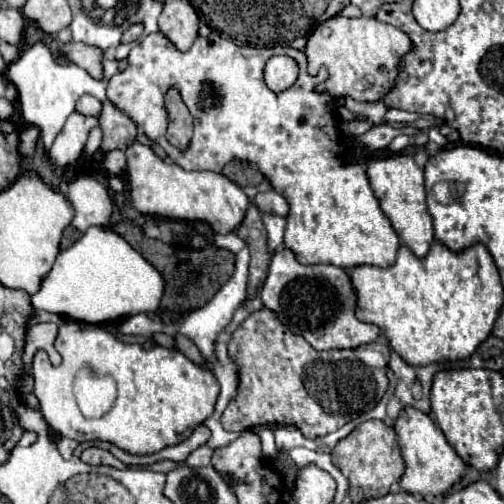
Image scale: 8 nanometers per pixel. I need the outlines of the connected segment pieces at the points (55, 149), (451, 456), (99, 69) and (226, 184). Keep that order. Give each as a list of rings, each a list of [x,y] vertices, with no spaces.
[[[73,112],[71,118],[67,118],[59,138],[51,146],[49,158],[57,166],[67,166],[67,164],[73,164],[75,160],[79,160],[83,146],[87,142],[87,134],[93,126],[97,126],[97,118]]]
[[[401,410],[395,422],[397,442],[401,446],[401,454],[405,460],[405,474],[399,480],[399,488],[407,494],[419,496],[437,496],[447,494],[453,484],[461,482],[467,470],[467,464],[457,456],[457,452],[447,444],[443,432],[427,414],[419,414],[419,410]]]
[[[71,42],[63,48],[63,54],[75,62],[77,66],[81,66],[83,70],[87,70],[95,80],[103,80],[103,50],[97,46],[89,46],[83,42]]]
[[[135,142],[127,148],[127,178],[131,204],[141,214],[157,214],[179,220],[201,220],[207,222],[215,234],[231,234],[245,218],[249,198],[243,190],[215,172],[185,172],[173,162],[161,160],[149,146]]]

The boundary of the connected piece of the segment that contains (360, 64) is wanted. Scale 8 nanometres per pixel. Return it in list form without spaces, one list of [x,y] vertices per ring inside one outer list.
[[[335,16],[321,22],[315,32],[307,40],[307,62],[309,74],[317,76],[317,72],[325,66],[327,80],[315,86],[315,92],[327,92],[331,98],[353,98],[357,102],[379,102],[383,100],[395,86],[399,64],[405,54],[409,54],[413,42],[409,36],[377,18],[359,16],[345,18]]]

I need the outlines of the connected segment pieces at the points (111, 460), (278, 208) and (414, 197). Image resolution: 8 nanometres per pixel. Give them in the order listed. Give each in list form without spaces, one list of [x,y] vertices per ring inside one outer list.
[[[87,448],[87,450],[81,454],[81,458],[83,458],[87,464],[91,464],[91,466],[99,466],[99,464],[109,464],[109,466],[113,466],[113,468],[125,468],[125,466],[127,466],[127,464],[123,464],[121,460],[117,460],[111,452],[101,450],[101,448]]]
[[[275,190],[257,194],[255,204],[265,214],[277,214],[277,216],[283,216],[283,218],[287,218],[287,214],[289,214],[289,202],[281,194],[277,194]]]
[[[395,154],[395,156],[369,160],[367,176],[369,176],[371,188],[381,204],[381,210],[391,220],[391,226],[395,228],[401,242],[405,246],[409,246],[417,258],[425,258],[435,236],[433,236],[433,218],[427,210],[427,200],[425,200],[423,168],[417,166],[411,156]]]

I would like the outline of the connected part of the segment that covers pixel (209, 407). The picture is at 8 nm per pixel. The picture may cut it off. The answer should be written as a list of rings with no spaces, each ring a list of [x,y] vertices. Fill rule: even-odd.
[[[65,322],[59,326],[57,338],[55,338],[55,348],[61,354],[63,362],[59,366],[53,366],[49,362],[49,356],[45,354],[45,350],[39,350],[33,358],[31,374],[35,378],[35,396],[39,400],[39,408],[43,412],[45,422],[49,424],[51,430],[55,430],[57,434],[61,434],[65,438],[73,438],[77,442],[105,440],[131,454],[153,454],[153,452],[163,450],[165,446],[179,444],[213,414],[213,408],[215,408],[215,402],[219,396],[217,378],[213,376],[211,368],[195,364],[193,360],[189,360],[185,354],[181,354],[175,348],[153,346],[153,348],[145,350],[141,344],[127,344],[127,342],[119,340],[113,332],[109,332],[102,326],[87,324],[87,328],[81,328],[79,322]],[[81,364],[87,364],[95,376],[111,374],[117,380],[119,396],[117,396],[117,404],[113,406],[109,416],[103,416],[99,420],[85,420],[81,416],[81,412],[75,404],[75,398],[73,398],[73,378]]]

